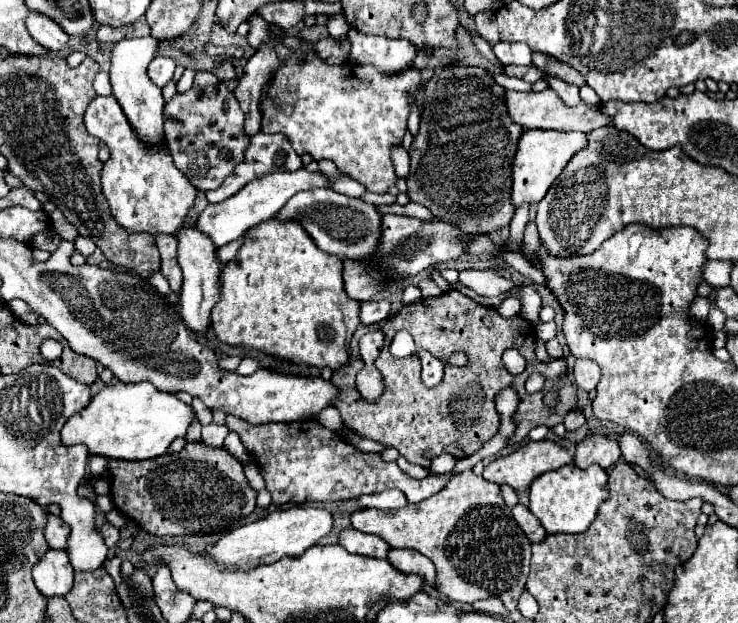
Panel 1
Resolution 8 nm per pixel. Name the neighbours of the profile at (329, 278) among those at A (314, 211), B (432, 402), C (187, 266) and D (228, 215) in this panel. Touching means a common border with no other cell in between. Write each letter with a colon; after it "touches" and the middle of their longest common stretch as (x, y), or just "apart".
A: touches (308, 235)
B: touches (350, 350)
C: touches (219, 298)
D: touches (257, 225)

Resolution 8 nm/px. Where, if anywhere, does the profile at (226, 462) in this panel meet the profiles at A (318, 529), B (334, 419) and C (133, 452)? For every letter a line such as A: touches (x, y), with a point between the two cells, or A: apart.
A: touches (229, 530)
B: apart
C: touches (137, 460)

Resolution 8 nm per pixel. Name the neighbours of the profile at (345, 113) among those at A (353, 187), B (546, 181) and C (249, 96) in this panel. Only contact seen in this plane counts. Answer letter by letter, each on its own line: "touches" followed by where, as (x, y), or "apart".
A: touches (344, 172)
B: apart
C: touches (260, 94)

